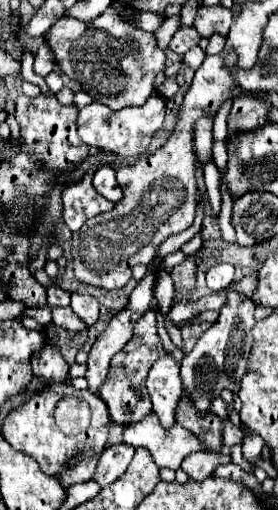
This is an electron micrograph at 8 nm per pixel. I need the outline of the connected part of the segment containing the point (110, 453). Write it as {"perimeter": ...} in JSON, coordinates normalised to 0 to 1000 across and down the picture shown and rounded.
{"perimeter":[[[453,871],[381,878],[367,886],[360,902],[353,902],[353,914],[345,914],[345,925],[338,925],[331,941],[353,945],[360,953],[403,949],[410,941],[424,941],[453,925],[475,894],[482,894],[482,878],[468,878]]]}

